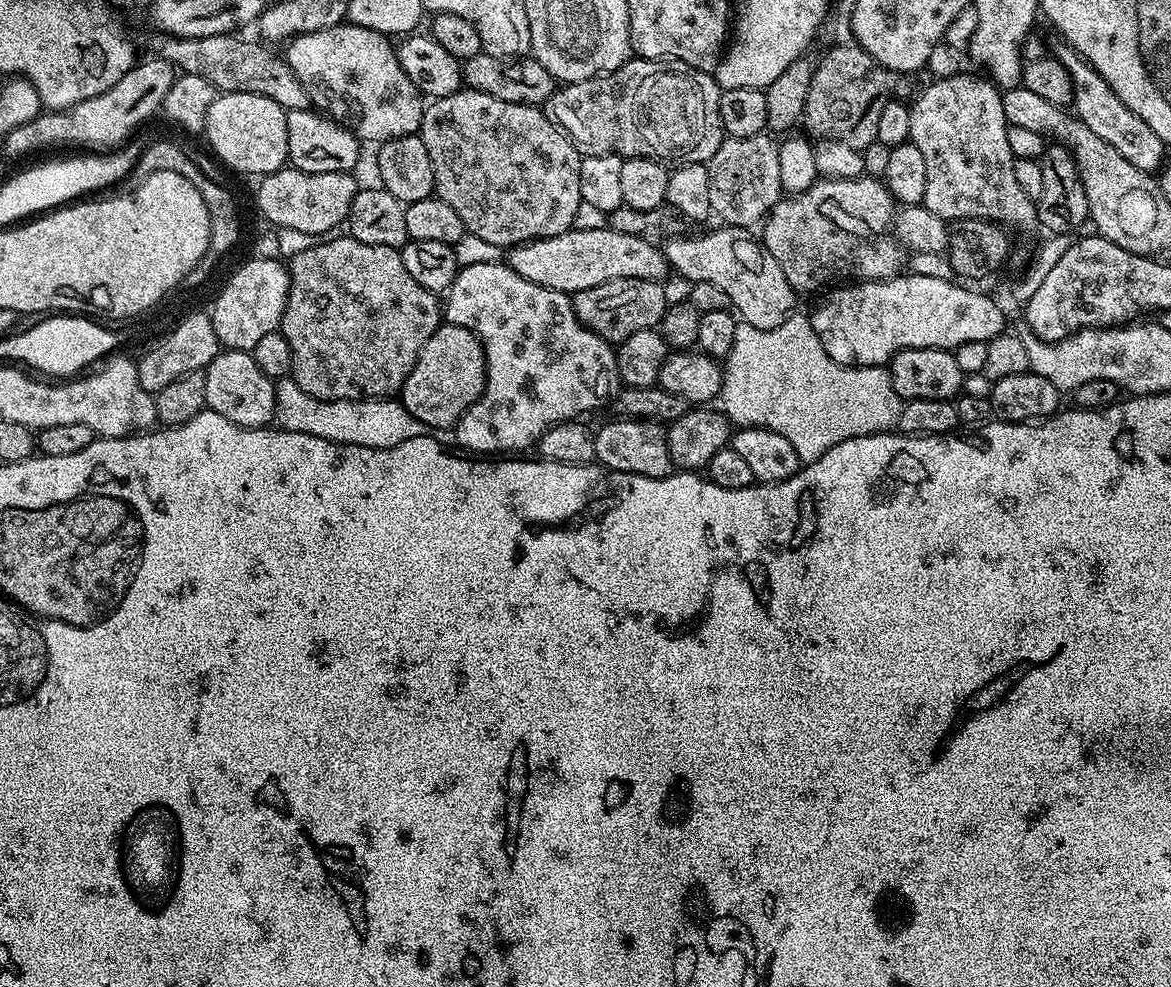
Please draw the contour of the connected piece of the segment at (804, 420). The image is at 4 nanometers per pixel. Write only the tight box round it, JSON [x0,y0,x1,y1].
[718,314,902,462]

